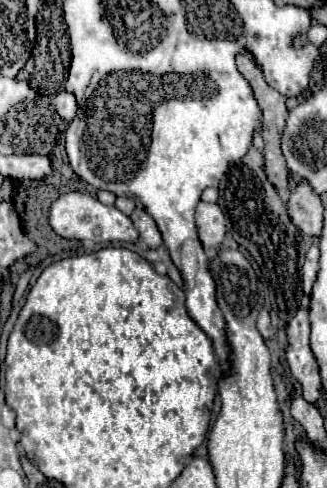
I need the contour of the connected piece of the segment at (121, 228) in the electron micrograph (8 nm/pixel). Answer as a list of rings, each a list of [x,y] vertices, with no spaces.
[[[67,193],[61,195],[53,205],[51,205],[51,215],[49,223],[55,229],[57,235],[65,239],[89,239],[95,243],[105,243],[105,241],[123,241],[123,243],[135,243],[139,239],[139,233],[135,231],[135,225],[131,219],[121,213],[117,207],[107,207],[95,197],[87,193]]]

